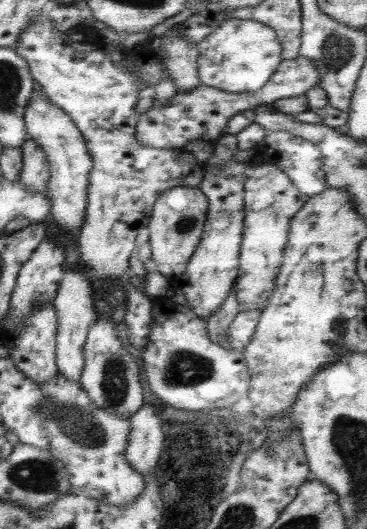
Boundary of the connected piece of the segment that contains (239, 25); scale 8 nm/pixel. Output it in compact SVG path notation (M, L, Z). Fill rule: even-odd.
M231 17L198 44L198 77L207 86L232 93L253 93L277 72L283 61L281 43L270 26L251 19Z

